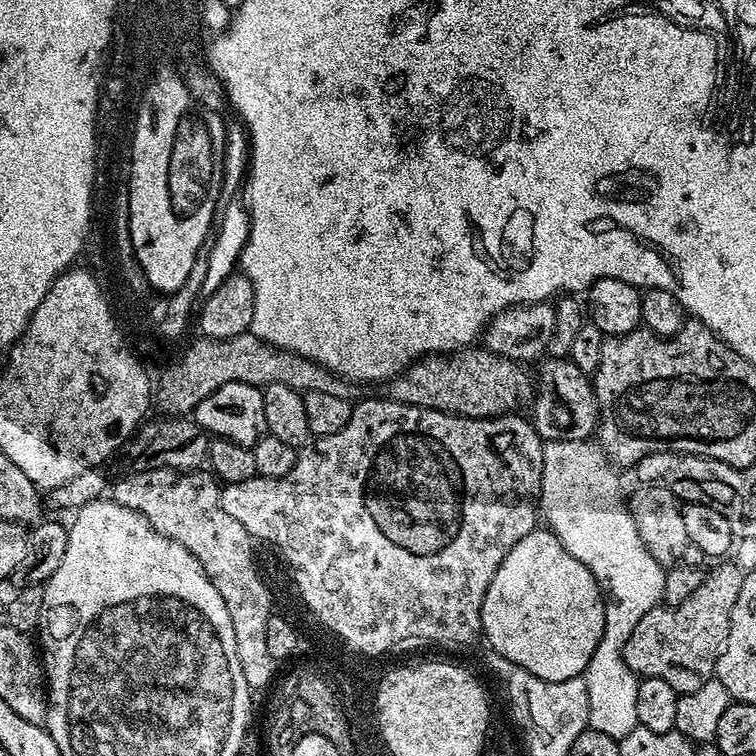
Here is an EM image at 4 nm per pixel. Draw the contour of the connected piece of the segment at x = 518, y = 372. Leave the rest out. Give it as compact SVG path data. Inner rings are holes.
M469 346L458 352L425 356L414 364L408 365L398 376L387 381L387 399L397 400L399 404L409 404L419 408L429 408L439 412L449 412L452 416L469 416L475 420L486 420L489 416L506 416L517 411L520 403L531 401L534 384L528 381L521 365L515 360L507 360L488 351L483 346Z

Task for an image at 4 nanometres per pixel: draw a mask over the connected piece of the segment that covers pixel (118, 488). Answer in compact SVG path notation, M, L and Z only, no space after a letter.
M147 468L144 472L129 471L129 476L124 476L120 481L113 483L110 488L111 499L117 504L127 508L135 508L166 538L178 542L178 546L186 546L194 558L206 570L206 578L222 594L222 602L226 602L226 610L230 610L230 622L234 622L234 642L238 646L238 662L242 662L242 675L246 677L248 687L253 690L271 685L278 676L278 662L270 658L266 646L266 622L272 617L272 594L269 585L256 573L256 560L252 557L252 544L254 538L231 514L222 510L220 501L221 485L215 475L204 470L194 472L179 472L173 468Z

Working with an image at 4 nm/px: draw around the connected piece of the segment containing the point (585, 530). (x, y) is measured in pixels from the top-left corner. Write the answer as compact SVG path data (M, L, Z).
M586 440L574 442L547 441L544 445L544 469L542 470L542 486L538 501L542 520L546 523L547 531L553 532L566 546L566 550L578 558L594 574L600 584L600 591L604 593L604 629L602 638L594 650L588 663L588 669L583 674L588 691L588 727L602 730L602 734L610 734L615 740L621 741L637 726L638 686L640 680L631 668L624 664L624 647L626 638L634 634L634 626L642 622L642 614L657 607L664 599L665 565L659 564L646 550L642 538L636 529L636 523L625 501L620 501L620 480L616 477L617 469L613 467L607 456L600 451L595 443Z

